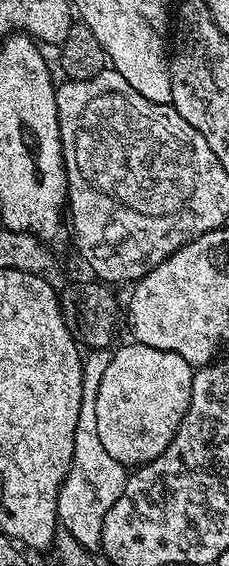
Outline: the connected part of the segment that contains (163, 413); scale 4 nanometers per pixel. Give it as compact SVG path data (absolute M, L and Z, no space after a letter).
M136 341L115 349L97 391L97 434L108 454L126 467L150 463L167 449L190 407L194 368L169 350L152 349Z

